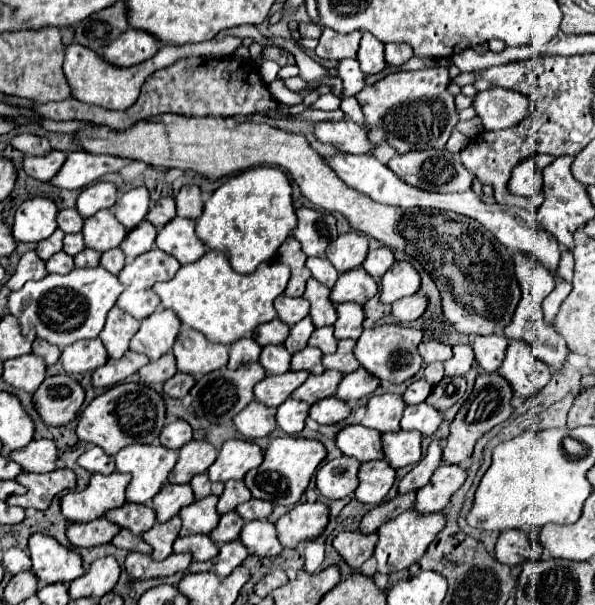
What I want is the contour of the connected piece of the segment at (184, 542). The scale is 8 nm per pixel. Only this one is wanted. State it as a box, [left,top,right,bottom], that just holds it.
[174,535,218,561]

